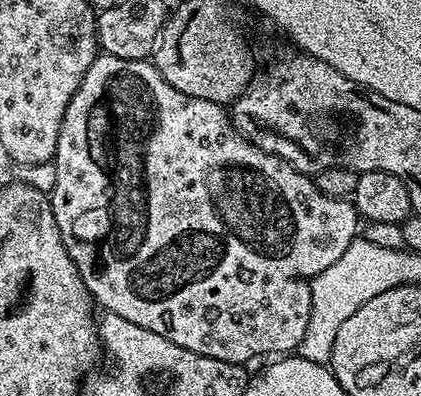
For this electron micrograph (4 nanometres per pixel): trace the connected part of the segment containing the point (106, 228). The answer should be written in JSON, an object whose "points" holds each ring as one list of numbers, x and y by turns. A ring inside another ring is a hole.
{"points":[[106,54,96,55,95,61,89,66,89,70,85,74,85,78,81,82,81,86,77,86,77,94,73,94,73,98,69,102,69,106,65,110,65,118,61,122,61,134,57,138,57,150,55,151,55,159,53,161,57,170,57,182,53,186,53,190,49,193,51,201,51,213,57,222,57,230,63,239,65,250,69,254,69,258,73,258,73,262,77,266,79,273,83,275,83,281,87,287,87,291,91,293,92,301,96,305,100,304,100,309,117,314,121,318,129,318,129,322,137,322,137,326,145,326,145,330,153,330,153,334,161,334,161,338,169,338,169,342,177,342,177,346,185,346,185,350,193,350,197,354,205,354,209,358,217,358,224,360,230,364,246,365,247,360,251,360,254,356,267,356,272,354,291,354,298,349,301,338,305,338,305,326,309,326,309,310,311,309,311,281,317,274,321,274,321,270,325,270,329,266,333,266,333,262,337,262,337,258,341,258,341,254,345,254,345,250,356,239,357,233,361,228,361,217,354,203,350,199,345,198,342,204,335,204,335,216,331,216,331,220,327,220,327,224,319,224,319,228,315,228,315,220,303,220,303,224,307,224,307,228,303,228,303,232,297,234,295,246,291,250,291,254,283,256,283,258,259,258,255,252,251,252,249,244,245,244,245,240,249,240,249,232,251,232,251,204,249,200,253,198,255,192,255,184,257,180,263,182,267,180,267,172,271,172,271,168,267,168,267,164,263,164,263,168,259,168,259,164,255,164,255,160,251,160,251,156,255,156,255,150,258,145,255,142,246,140,241,133,235,132,235,128,231,125,231,120,227,117,228,109,221,104,214,104,205,98,193,98,189,94,181,94,181,90,177,90,173,86,169,86,169,82,165,82,165,78,157,69,154,63,147,60,126,60,125,58,113,58]]}

